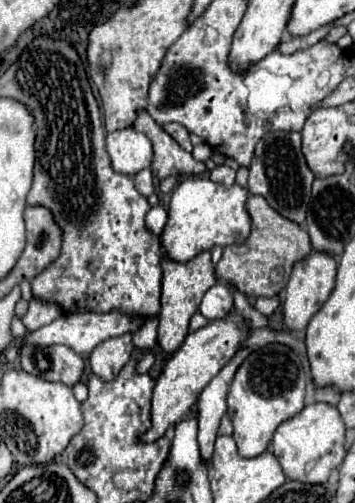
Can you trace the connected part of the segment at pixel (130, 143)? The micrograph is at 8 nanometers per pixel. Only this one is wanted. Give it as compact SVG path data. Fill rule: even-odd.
M134 128L110 132L106 136L106 146L112 168L120 174L134 176L136 172L150 168L152 164L152 144L142 132Z

